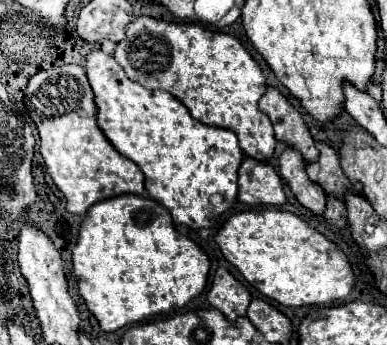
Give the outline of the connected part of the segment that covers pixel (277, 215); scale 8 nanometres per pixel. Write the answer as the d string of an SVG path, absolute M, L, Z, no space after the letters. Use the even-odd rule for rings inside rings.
M257 208L237 212L221 226L215 242L225 260L233 264L253 288L283 306L333 304L349 296L357 284L349 256L303 218L285 210Z

